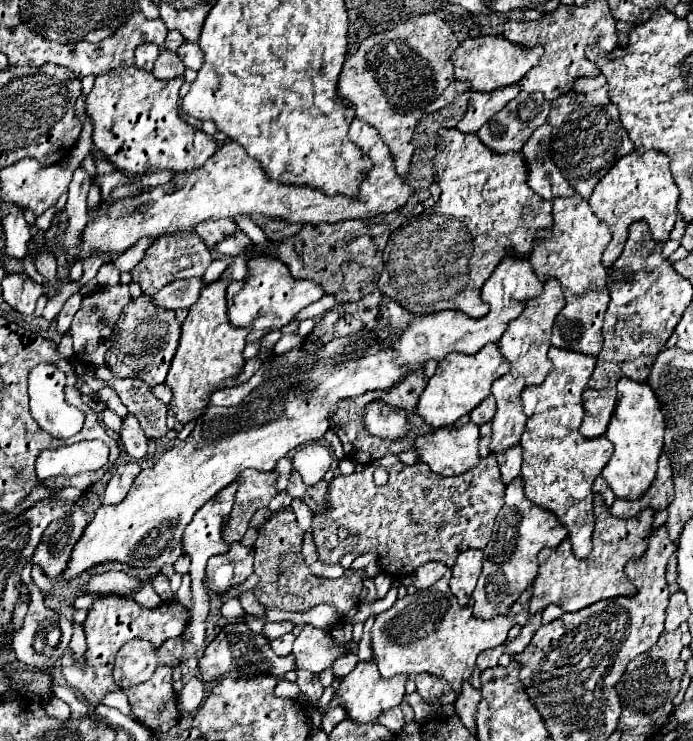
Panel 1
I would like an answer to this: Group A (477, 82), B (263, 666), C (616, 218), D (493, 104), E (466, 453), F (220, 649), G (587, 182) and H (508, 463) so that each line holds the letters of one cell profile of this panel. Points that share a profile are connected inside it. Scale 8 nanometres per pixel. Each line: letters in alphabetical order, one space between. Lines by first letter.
A
B F
C
D
E
G
H

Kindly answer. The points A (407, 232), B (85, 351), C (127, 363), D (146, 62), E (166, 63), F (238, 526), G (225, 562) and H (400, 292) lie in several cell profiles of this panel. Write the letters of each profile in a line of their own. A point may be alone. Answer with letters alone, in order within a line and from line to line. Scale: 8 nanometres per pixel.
A H
B
C
D
E
F
G

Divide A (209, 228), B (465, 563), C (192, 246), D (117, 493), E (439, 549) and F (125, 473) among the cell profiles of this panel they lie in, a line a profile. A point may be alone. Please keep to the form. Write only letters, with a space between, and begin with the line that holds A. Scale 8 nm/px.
A
B
C
D F
E

